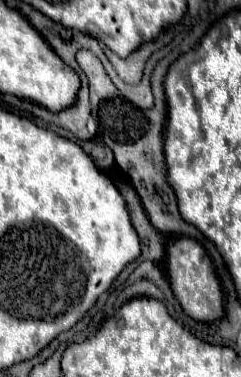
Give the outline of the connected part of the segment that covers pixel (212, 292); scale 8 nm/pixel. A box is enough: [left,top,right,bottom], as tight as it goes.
[167,238,225,322]

